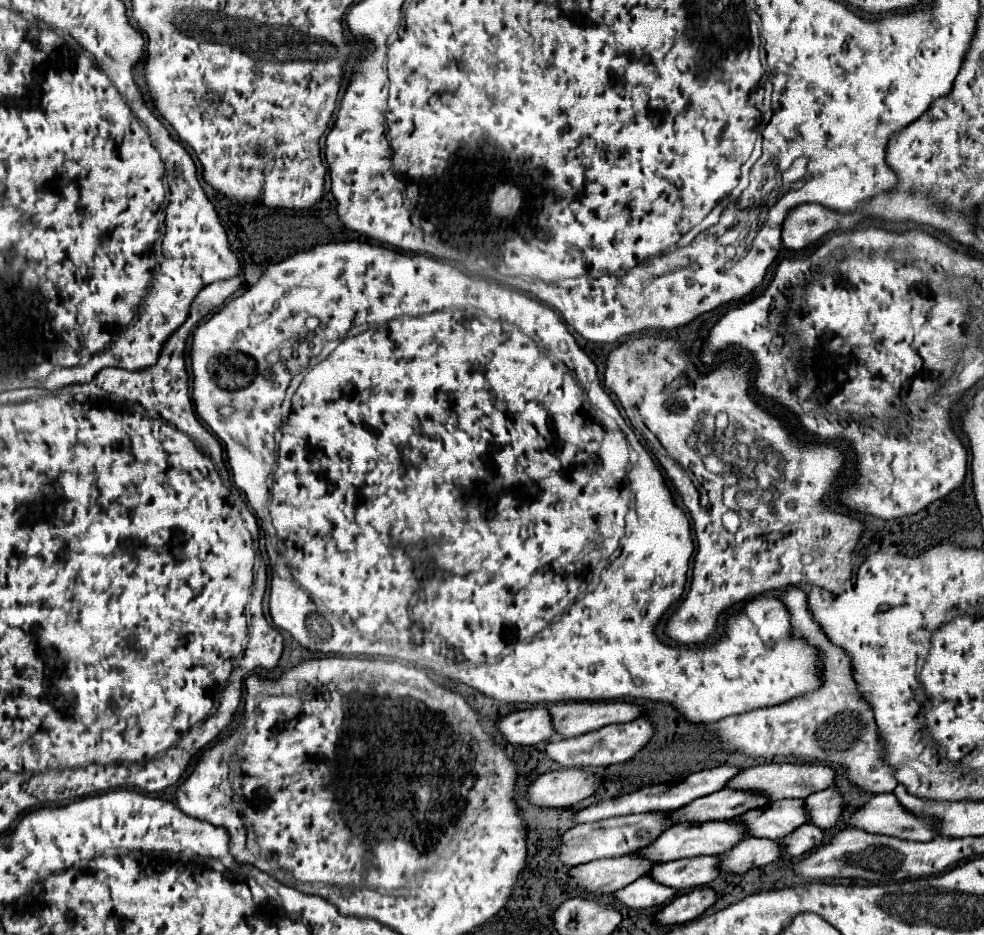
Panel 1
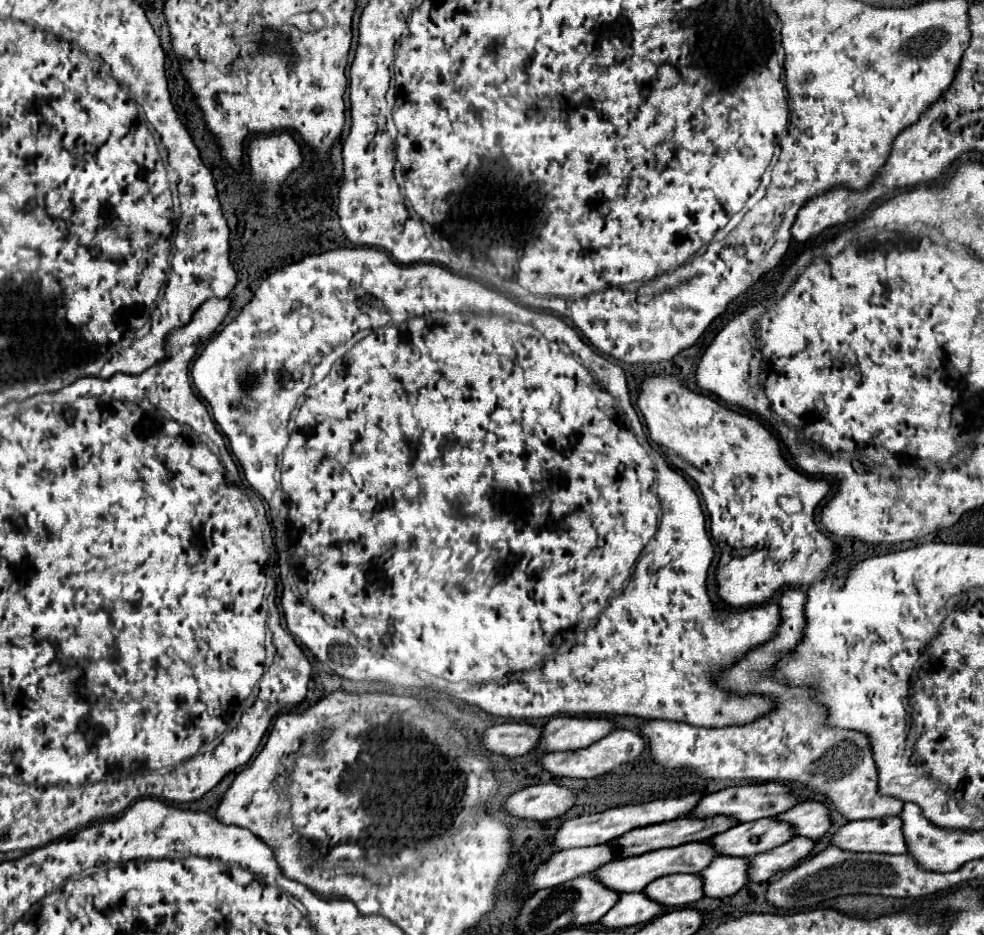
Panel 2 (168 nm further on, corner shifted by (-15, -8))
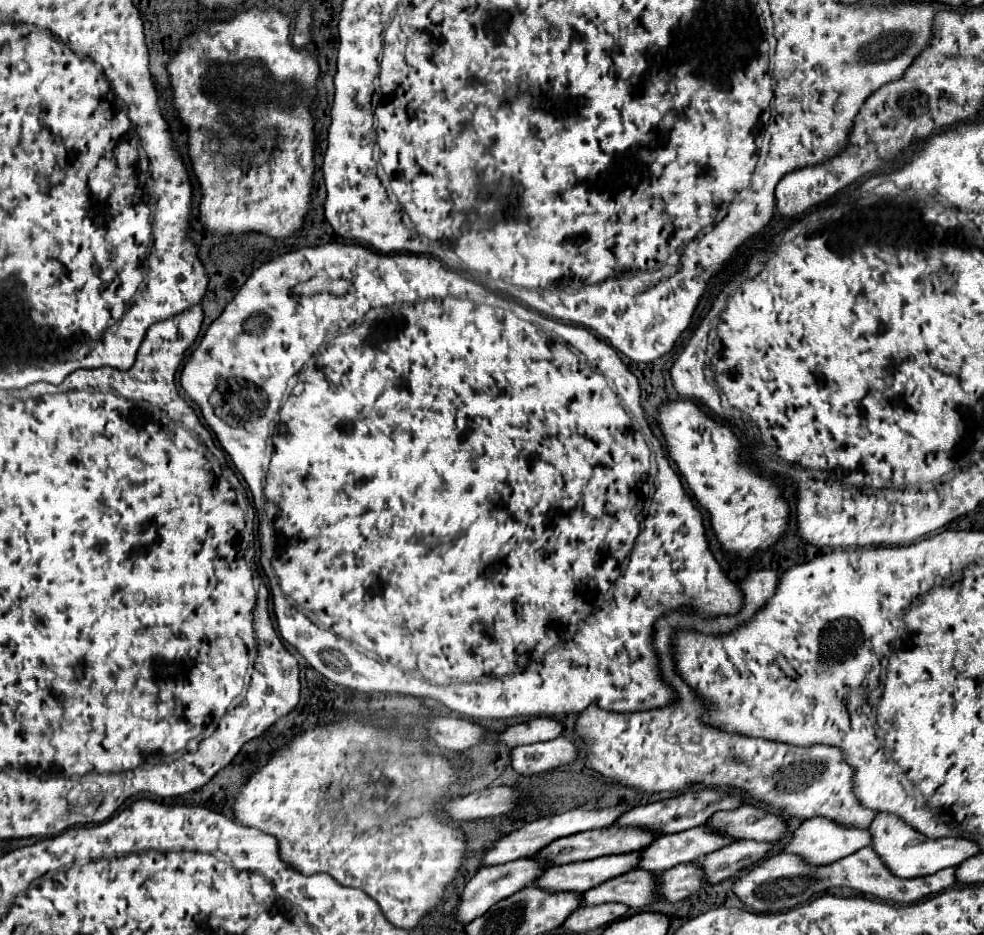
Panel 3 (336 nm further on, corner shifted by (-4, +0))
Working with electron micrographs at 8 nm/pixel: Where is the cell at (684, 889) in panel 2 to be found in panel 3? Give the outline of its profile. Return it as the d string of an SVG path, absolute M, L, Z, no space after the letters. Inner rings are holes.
M641 870L625 872L581 894L581 906L605 902L621 902L633 910L649 906L653 902L653 874Z

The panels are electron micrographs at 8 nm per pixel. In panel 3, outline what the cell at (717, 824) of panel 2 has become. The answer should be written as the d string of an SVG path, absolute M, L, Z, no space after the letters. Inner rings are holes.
M601 828L601 830L587 830L587 832L579 832L567 838L559 838L555 842L551 842L549 846L545 846L543 850L539 850L535 856L535 860L541 860L545 864L571 864L571 862L579 862L579 860L591 860L591 858L599 858L599 856L609 856L609 854L627 854L627 852L637 852L645 846L649 846L655 840L655 836L649 836L649 832L641 832L641 828Z

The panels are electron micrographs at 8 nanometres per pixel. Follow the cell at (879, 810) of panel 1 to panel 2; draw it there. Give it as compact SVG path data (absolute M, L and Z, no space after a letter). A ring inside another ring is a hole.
M900 816L848 822L832 836L832 844L850 852L908 854Z

